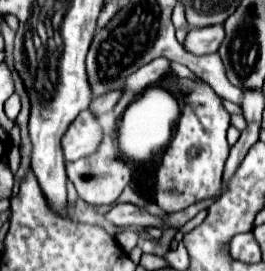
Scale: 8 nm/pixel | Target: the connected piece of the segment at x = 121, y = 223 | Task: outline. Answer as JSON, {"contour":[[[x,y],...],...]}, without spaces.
{"contour":[[[115,204],[107,214],[105,218],[119,226],[119,228],[125,228],[125,226],[143,226],[143,228],[149,228],[149,226],[161,226],[163,220],[147,214],[145,210],[133,206],[133,204]]]}

